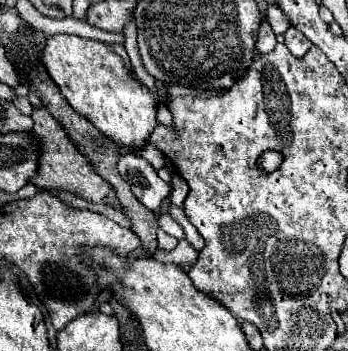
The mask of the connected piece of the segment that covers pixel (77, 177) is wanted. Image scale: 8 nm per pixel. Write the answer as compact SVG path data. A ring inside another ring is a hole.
M34 109L32 113L34 119L34 127L32 133L36 137L42 139L42 157L40 157L40 171L36 177L32 177L32 183L38 189L46 189L46 191L68 191L76 197L82 197L84 201L90 203L108 203L116 209L120 207L120 201L116 199L116 191L112 191L112 185L104 179L100 179L100 175L96 175L94 167L88 163L88 159L84 159L84 155L80 155L80 151L76 151L76 145L68 139L68 135L64 133L64 129L58 125L58 121L44 109Z

